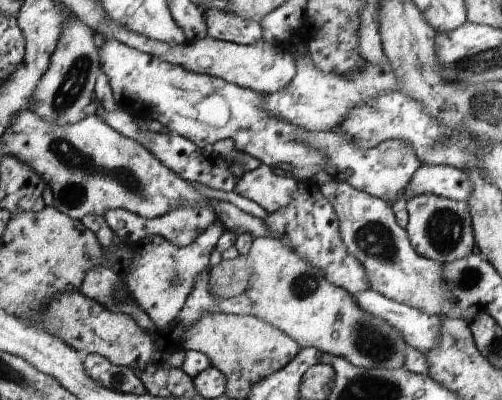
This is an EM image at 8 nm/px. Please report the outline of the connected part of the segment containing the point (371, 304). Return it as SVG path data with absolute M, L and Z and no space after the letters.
M368 288L360 293L354 294L354 303L364 312L372 317L385 321L395 329L408 346L419 349L423 354L436 347L440 339L441 323L444 316L429 314L425 311L413 308L408 304L384 297L377 291Z

